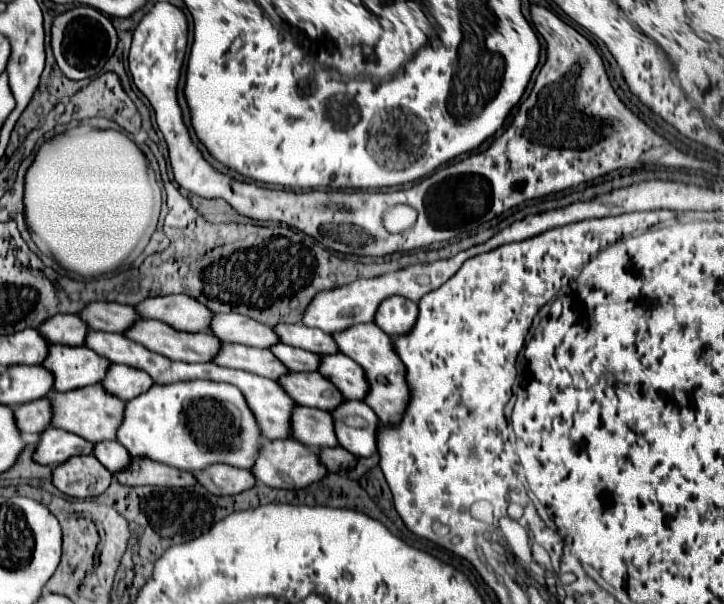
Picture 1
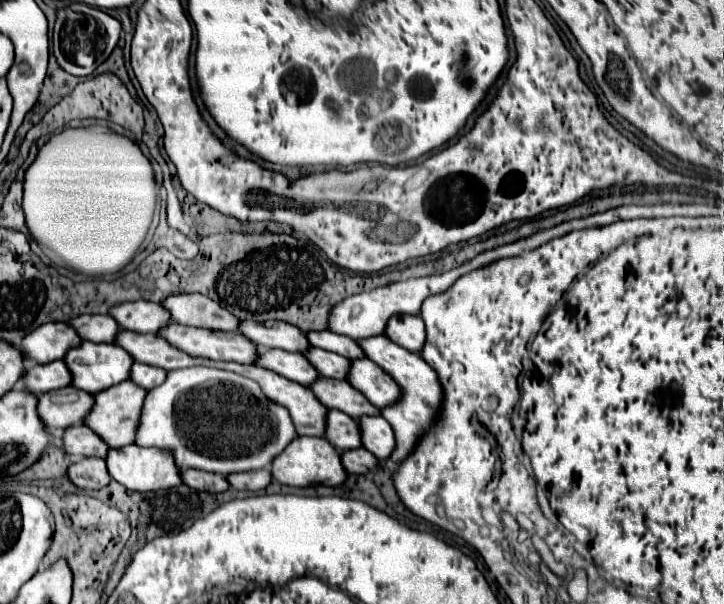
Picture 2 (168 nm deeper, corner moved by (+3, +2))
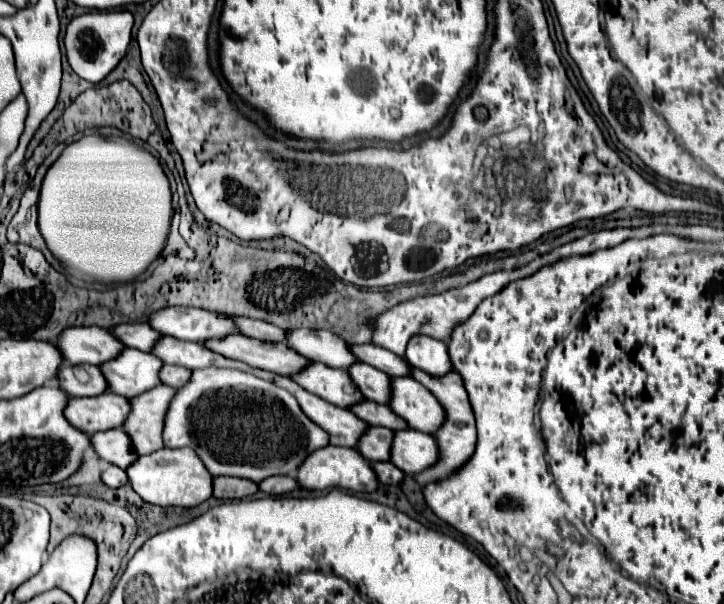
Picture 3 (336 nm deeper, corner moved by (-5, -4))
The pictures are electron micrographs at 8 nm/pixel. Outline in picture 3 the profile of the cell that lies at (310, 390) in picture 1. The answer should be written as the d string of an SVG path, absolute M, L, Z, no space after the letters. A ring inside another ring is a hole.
M364 400L356 406L352 406L350 410L372 426L386 426L390 430L408 430L410 428L408 422L404 418L400 418L398 414L394 414L388 406L382 406L382 404L370 402L370 400Z

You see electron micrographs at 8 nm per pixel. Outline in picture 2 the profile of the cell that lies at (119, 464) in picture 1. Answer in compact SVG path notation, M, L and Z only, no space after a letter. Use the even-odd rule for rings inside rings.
M122 446L122 448L110 448L106 454L106 466L110 476L124 484L128 490L136 492L150 492L150 490L160 490L160 488L170 488L182 484L180 480L180 470L172 460L170 452L156 450L156 448L140 448L140 446Z

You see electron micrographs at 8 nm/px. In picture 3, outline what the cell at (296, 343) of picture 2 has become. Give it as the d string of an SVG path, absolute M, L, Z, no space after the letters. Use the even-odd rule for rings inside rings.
M290 330L286 344L312 362L322 362L330 368L346 370L352 364L360 362L356 356L352 356L350 344L328 330Z

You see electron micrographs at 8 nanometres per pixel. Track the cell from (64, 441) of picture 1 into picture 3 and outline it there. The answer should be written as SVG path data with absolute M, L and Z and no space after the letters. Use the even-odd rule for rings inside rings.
M120 428L120 430L106 430L106 432L96 432L92 436L92 446L96 450L96 454L110 462L116 464L120 468L128 468L130 464L134 464L134 460L138 460L136 450L132 450L132 440L130 436Z

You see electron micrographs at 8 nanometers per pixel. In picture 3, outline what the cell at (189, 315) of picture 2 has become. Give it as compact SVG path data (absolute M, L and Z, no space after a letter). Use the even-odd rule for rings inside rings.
M236 318L236 324L238 324L238 328L240 328L240 332L244 336L264 340L264 342L284 342L284 336L286 336L286 330L282 330L282 328L274 326L274 324L262 322L262 320Z

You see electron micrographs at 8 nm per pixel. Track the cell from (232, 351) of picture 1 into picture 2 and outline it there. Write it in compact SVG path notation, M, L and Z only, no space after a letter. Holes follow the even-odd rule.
M258 348L258 356L256 356L254 364L260 368L266 368L266 370L272 370L302 386L308 386L318 378L318 372L314 370L314 366L298 352Z

